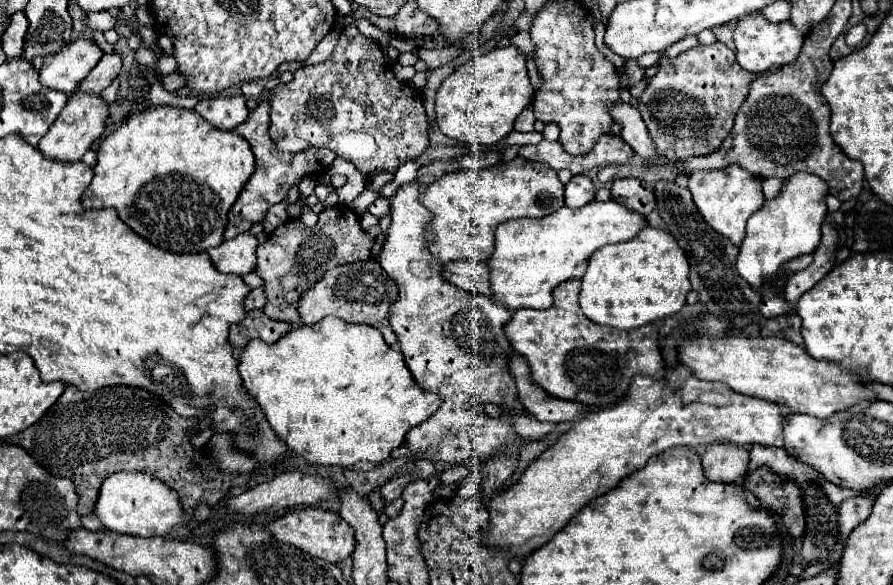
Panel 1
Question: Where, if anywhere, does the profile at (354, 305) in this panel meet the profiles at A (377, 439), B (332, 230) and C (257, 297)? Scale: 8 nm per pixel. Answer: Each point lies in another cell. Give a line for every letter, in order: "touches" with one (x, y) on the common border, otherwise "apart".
A: touches (352, 322)
B: touches (320, 277)
C: apart

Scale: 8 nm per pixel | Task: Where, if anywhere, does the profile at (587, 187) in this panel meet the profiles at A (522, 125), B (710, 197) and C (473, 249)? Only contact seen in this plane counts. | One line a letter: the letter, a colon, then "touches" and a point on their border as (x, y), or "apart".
A: apart
B: apart
C: touches (564, 194)

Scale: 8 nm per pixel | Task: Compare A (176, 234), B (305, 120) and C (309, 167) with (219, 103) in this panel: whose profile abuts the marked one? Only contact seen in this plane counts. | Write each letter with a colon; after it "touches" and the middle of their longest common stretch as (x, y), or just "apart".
A: touches (211, 123)
B: apart
C: touches (242, 121)

